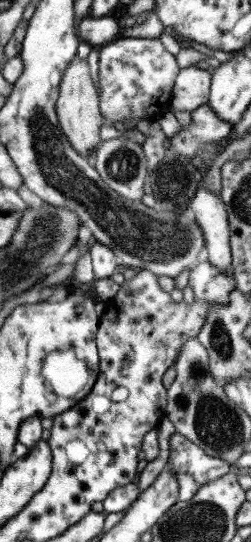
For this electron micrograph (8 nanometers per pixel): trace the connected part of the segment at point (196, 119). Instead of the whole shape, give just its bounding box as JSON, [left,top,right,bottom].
[168,104,232,158]

